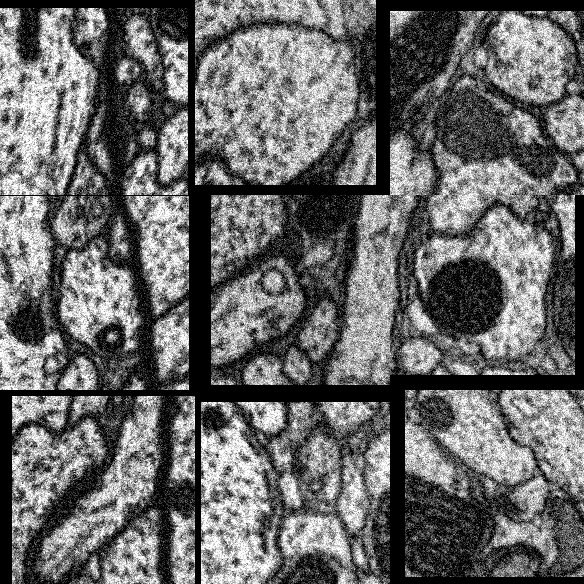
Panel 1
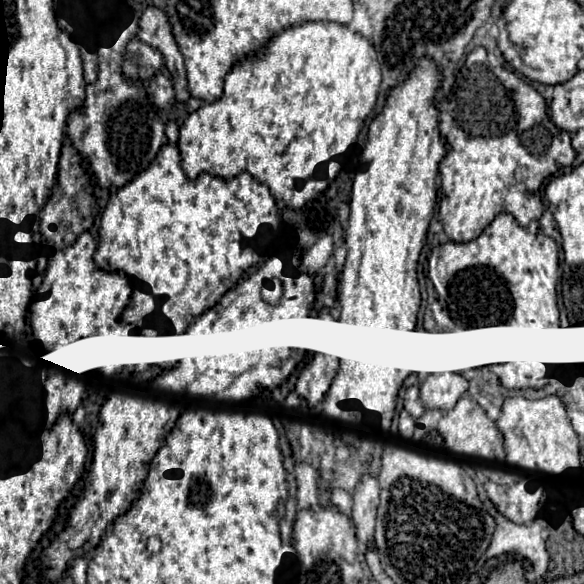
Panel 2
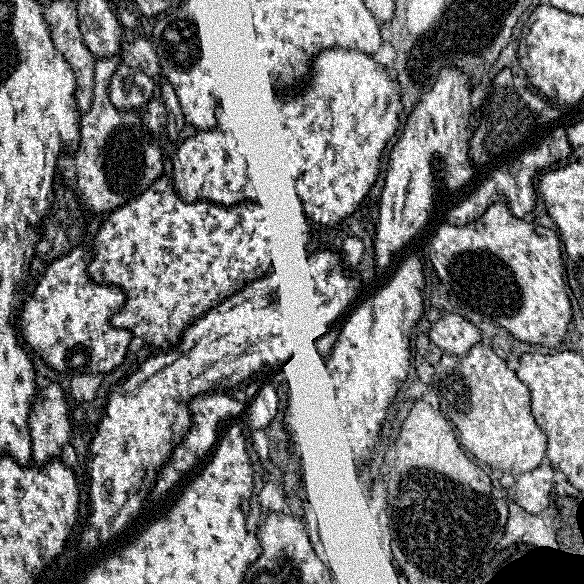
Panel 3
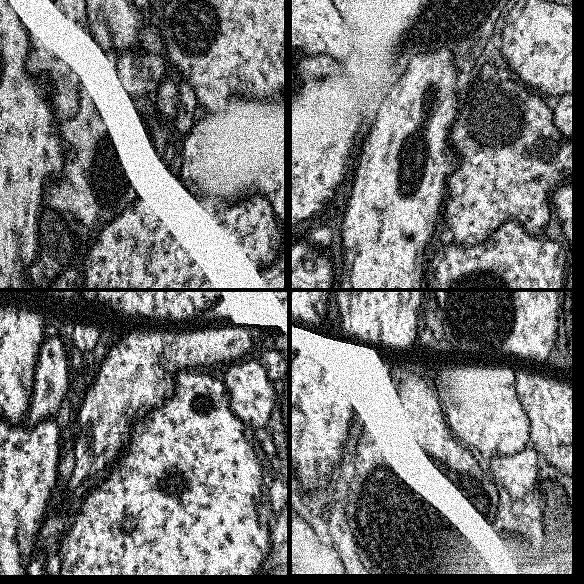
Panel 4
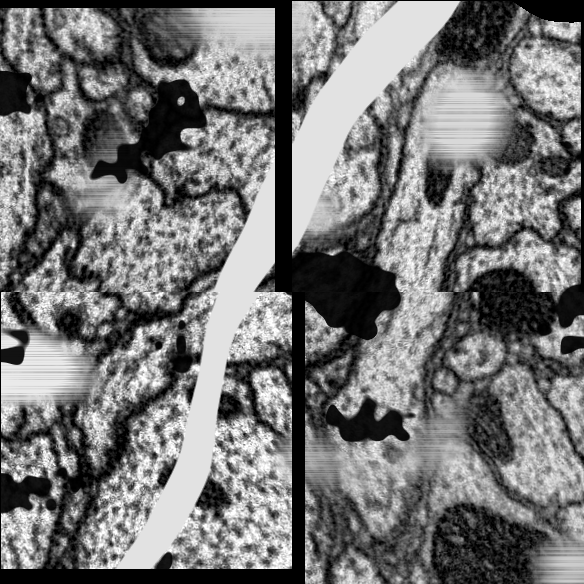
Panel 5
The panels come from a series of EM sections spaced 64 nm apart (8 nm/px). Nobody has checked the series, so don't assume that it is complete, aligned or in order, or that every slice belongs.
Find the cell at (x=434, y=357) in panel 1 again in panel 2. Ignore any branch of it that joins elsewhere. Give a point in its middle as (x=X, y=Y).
(x=442, y=388)

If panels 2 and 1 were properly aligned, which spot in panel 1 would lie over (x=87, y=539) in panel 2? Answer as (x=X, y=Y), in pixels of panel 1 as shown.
(x=103, y=528)

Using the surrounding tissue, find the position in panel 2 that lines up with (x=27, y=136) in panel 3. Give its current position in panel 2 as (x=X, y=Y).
(x=33, y=112)

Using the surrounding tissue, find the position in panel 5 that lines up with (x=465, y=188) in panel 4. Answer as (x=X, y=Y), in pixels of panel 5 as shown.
(x=482, y=200)

